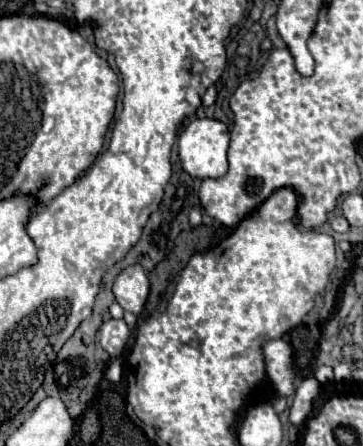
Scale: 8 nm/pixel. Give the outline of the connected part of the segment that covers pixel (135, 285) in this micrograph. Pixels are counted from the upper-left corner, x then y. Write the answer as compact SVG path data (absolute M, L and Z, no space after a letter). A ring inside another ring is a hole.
M139 263L125 267L113 283L113 293L115 293L117 303L125 311L139 315L143 311L143 305L149 295L149 279L147 279L143 267Z

